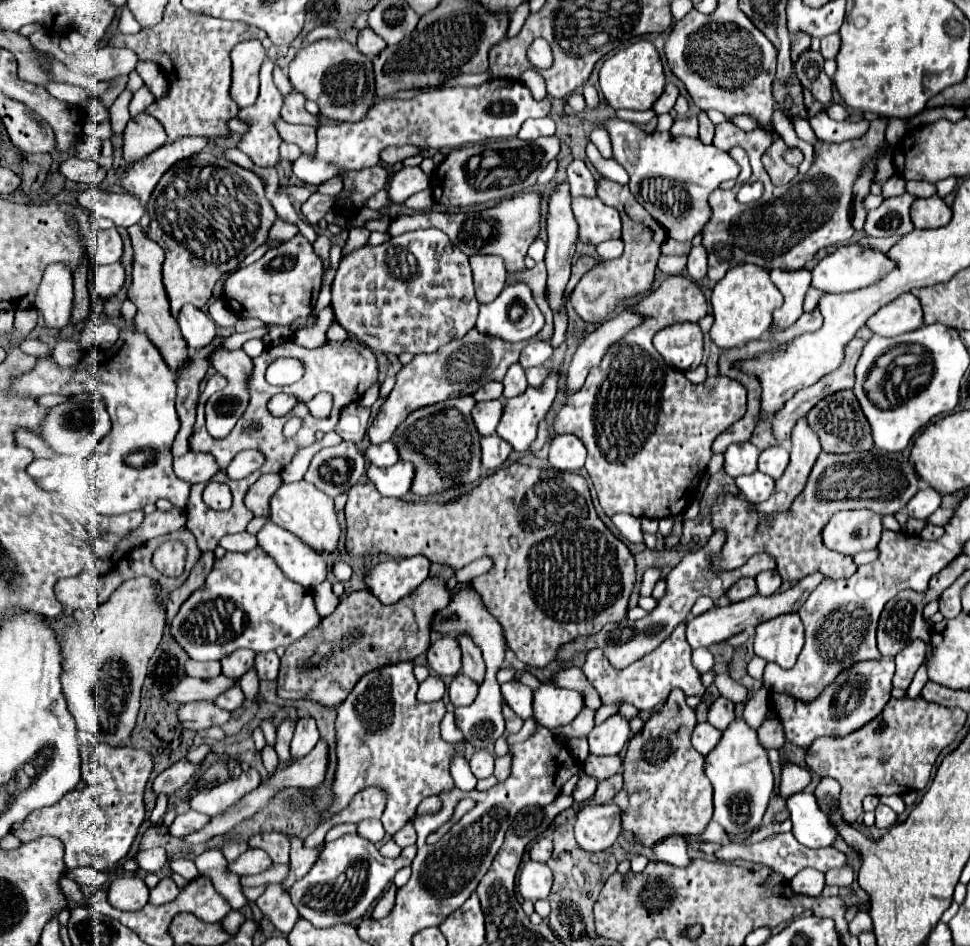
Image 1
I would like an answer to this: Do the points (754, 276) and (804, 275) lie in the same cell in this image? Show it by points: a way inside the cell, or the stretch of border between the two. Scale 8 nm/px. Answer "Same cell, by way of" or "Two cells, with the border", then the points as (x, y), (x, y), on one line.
Two cells, with the border (769, 272), (770, 277), (774, 282), (774, 285), (778, 287), (780, 293), (783, 295), (782, 306), (778, 307), (773, 312), (773, 322)

